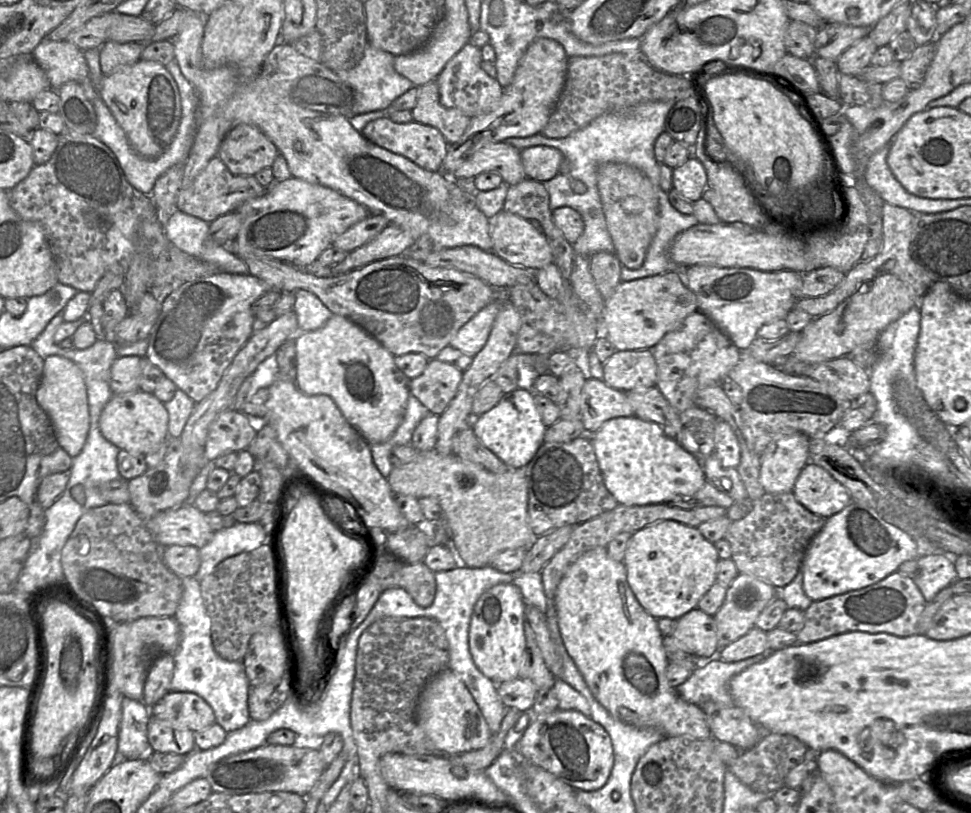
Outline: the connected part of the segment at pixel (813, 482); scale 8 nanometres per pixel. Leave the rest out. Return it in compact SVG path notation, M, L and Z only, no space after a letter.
M810 461L797 477L792 493L806 509L824 519L852 502L849 491L841 483Z

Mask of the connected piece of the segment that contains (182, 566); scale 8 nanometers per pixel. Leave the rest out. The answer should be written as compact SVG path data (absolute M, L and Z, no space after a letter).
M172 545L162 550L165 565L179 577L193 577L200 568L199 549L191 545Z

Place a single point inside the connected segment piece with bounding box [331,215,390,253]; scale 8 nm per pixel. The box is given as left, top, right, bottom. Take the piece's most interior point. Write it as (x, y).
(363, 231)

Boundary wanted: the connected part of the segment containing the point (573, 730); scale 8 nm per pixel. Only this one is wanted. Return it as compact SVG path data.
M555 709L543 715L532 716L522 733L515 733L513 728L508 731L505 749L581 791L601 788L613 767L613 748L609 734L591 717L575 710Z

